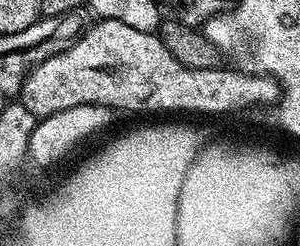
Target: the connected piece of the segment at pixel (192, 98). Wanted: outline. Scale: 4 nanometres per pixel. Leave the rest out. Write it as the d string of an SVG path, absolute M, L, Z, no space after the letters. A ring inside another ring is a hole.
M106 21L95 22L93 29L77 36L73 46L60 54L36 61L27 71L23 85L18 94L19 104L26 107L36 118L49 117L58 111L83 105L105 105L113 111L126 113L147 113L149 115L181 115L180 113L216 113L222 115L234 107L243 107L244 103L259 107L267 101L275 102L278 97L278 86L271 78L263 75L251 75L242 71L223 69L190 69L178 63L170 51L160 42L155 32L134 31L126 23Z

